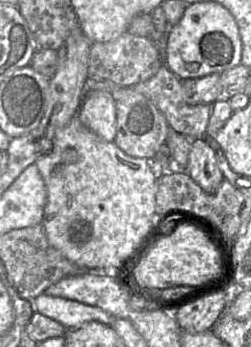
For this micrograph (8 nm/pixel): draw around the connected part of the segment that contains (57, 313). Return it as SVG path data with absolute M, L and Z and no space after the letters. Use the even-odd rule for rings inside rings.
M45 293L34 299L35 312L61 323L67 330L77 329L92 321L111 326L117 319L101 308Z

